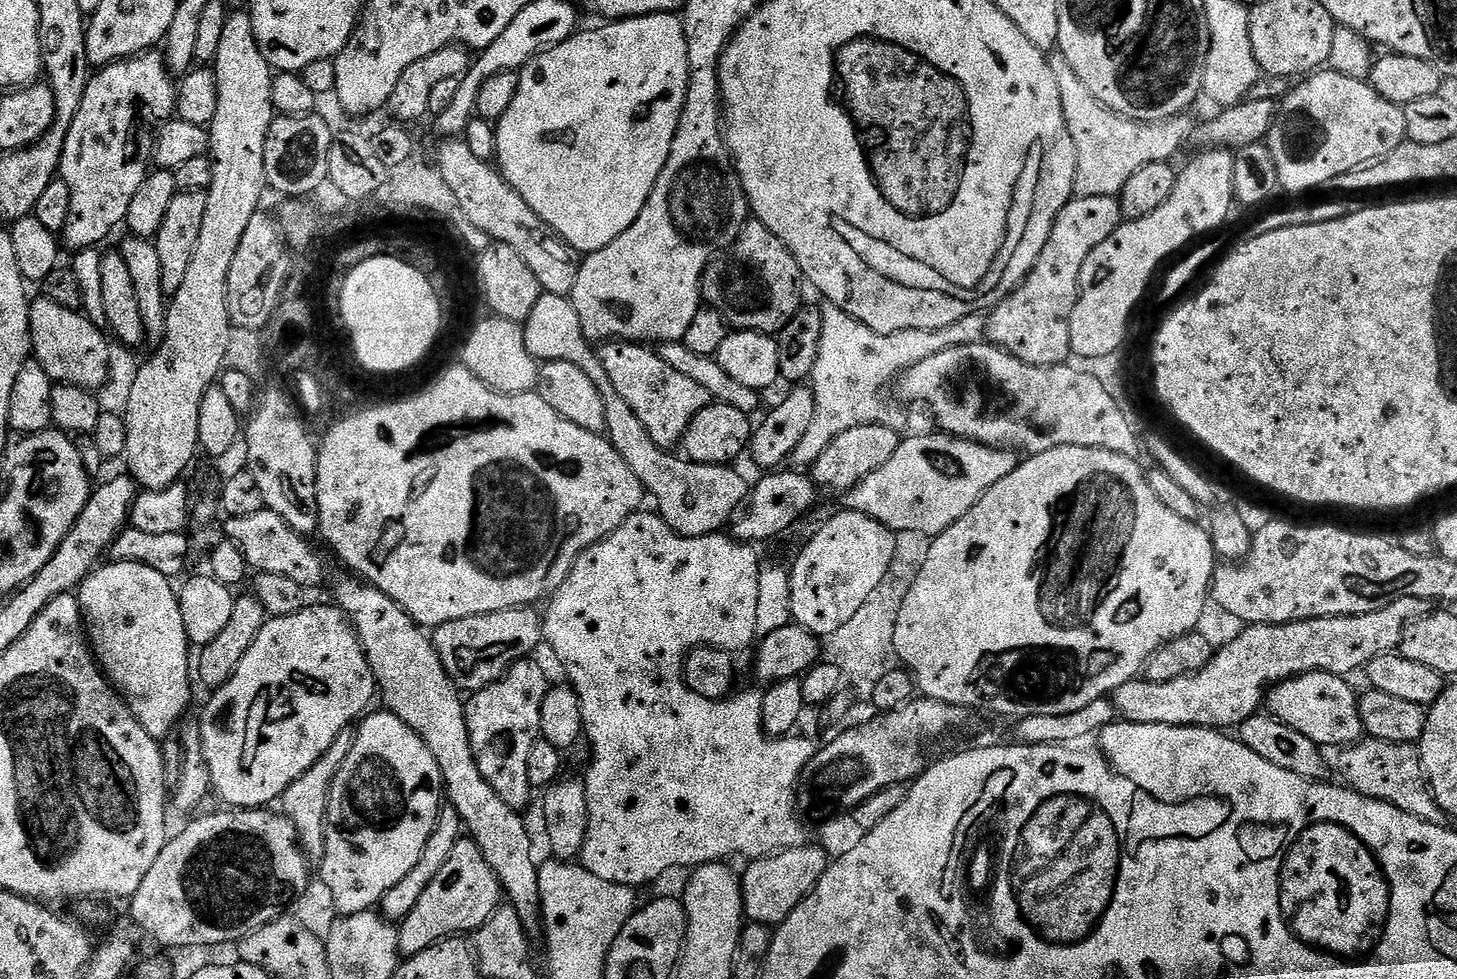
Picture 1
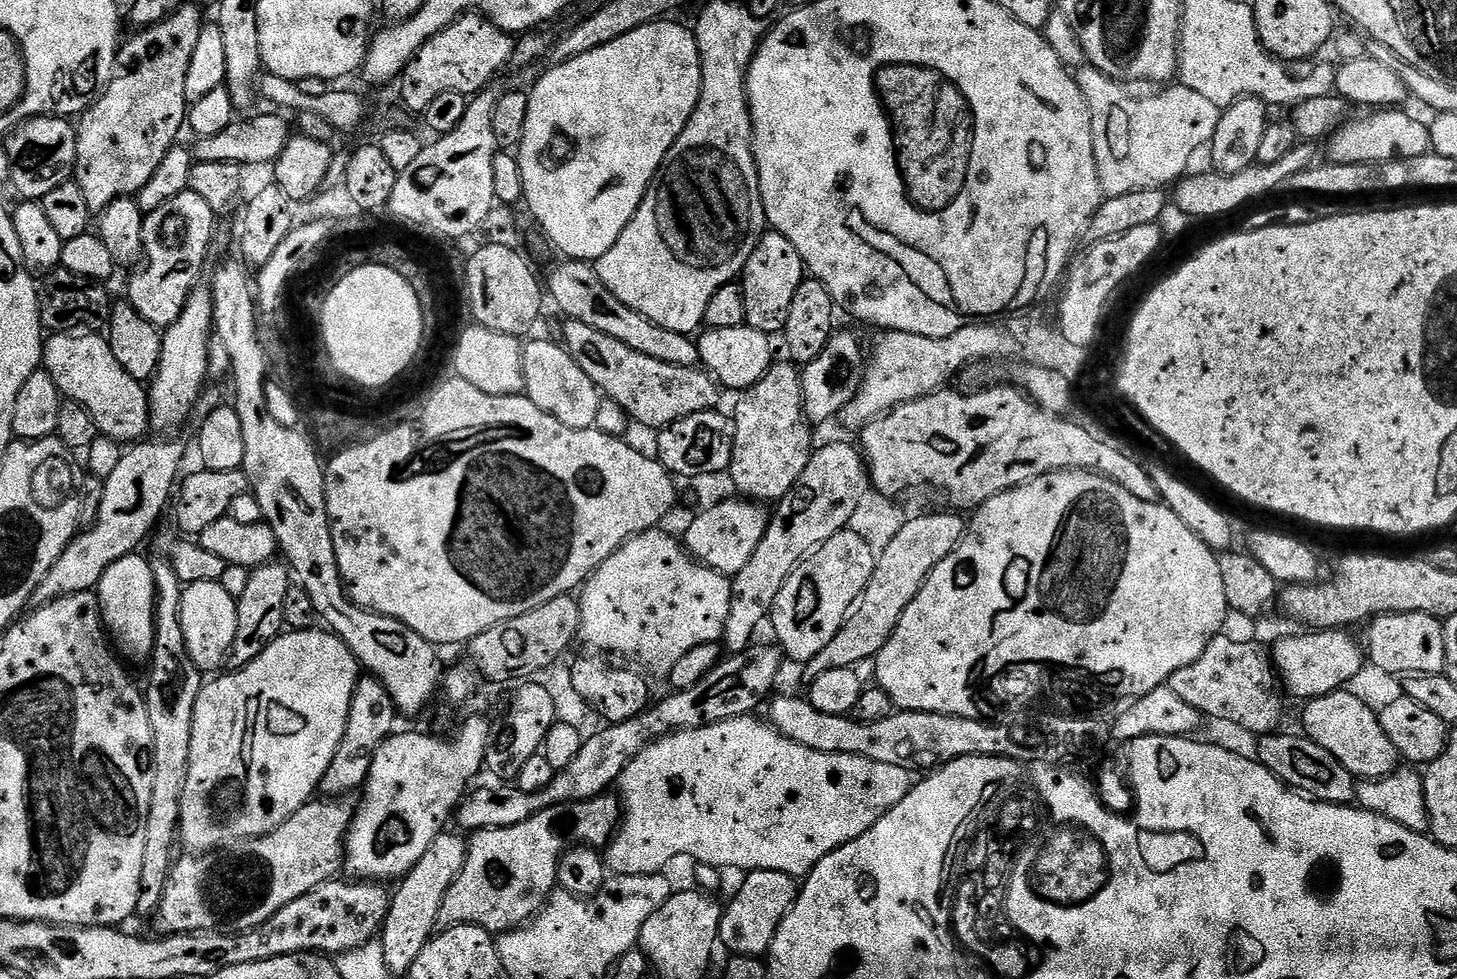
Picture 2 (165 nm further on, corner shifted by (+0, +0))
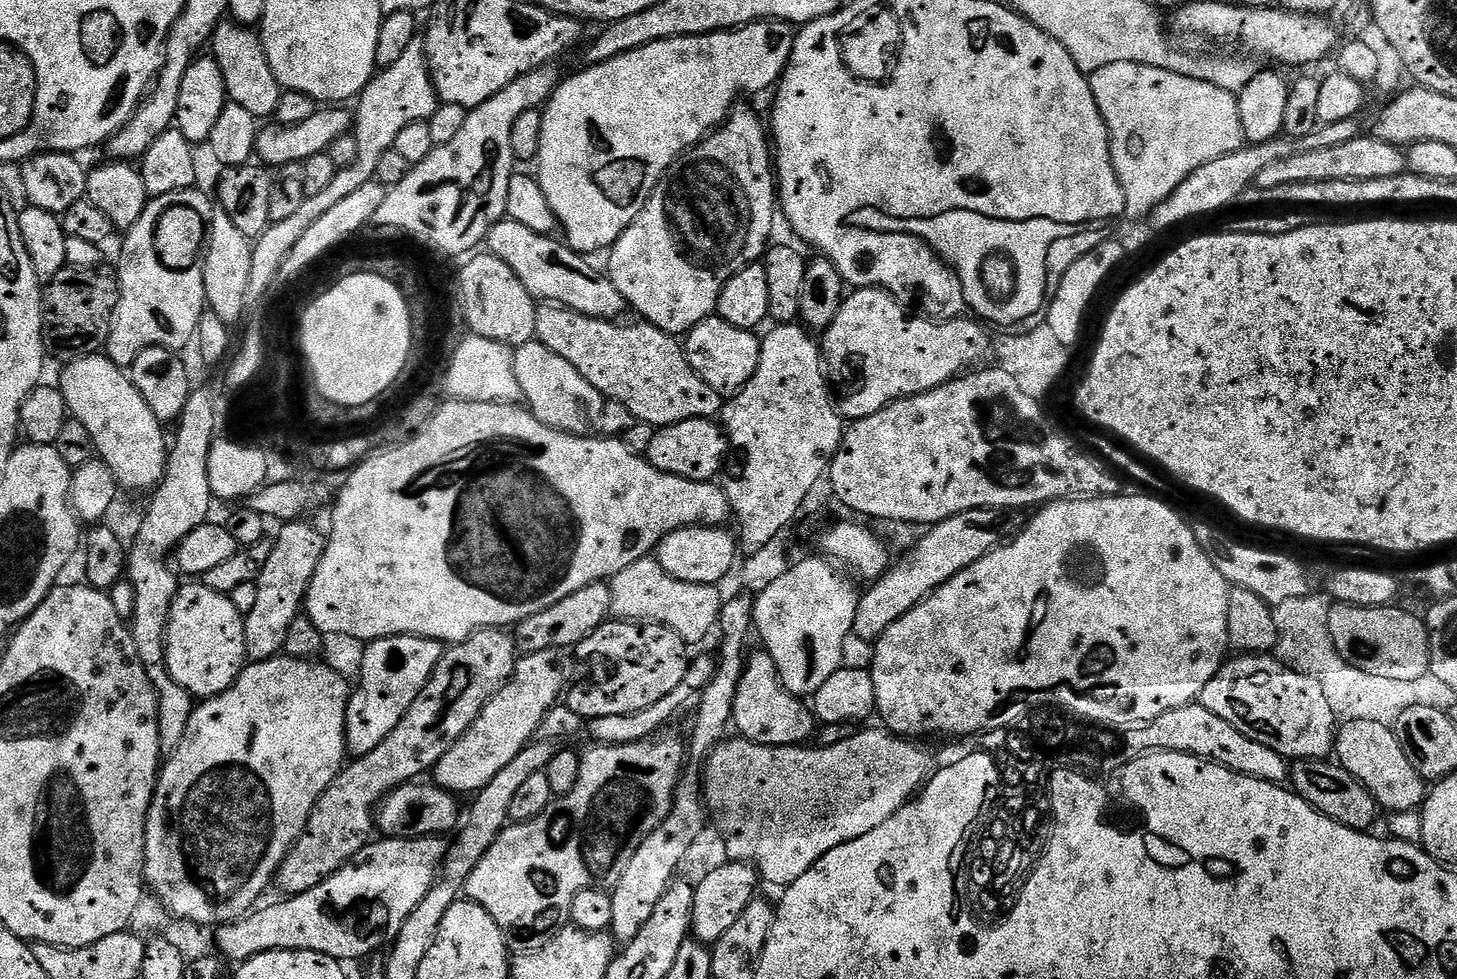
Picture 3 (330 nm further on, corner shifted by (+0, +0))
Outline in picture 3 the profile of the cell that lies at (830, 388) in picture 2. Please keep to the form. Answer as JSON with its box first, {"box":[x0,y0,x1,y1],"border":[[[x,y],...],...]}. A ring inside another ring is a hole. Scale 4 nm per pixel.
{"box":[822,288,988,421],"border":[[[857,288],[845,295],[838,318],[834,318],[832,325],[823,333],[822,356],[838,393],[838,411],[845,421],[870,418],[870,414],[878,414],[878,410],[895,400],[917,396],[948,384],[957,376],[975,369],[988,352],[988,336],[984,333],[983,323],[971,318],[944,318],[941,324],[935,324],[920,316],[908,316],[907,310],[896,300],[899,299],[883,288]]]}

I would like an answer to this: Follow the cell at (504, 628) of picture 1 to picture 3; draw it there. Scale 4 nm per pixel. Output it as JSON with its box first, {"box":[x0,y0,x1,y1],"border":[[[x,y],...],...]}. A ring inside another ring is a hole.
{"box":[514,583,612,653],"border":[[[607,583],[582,586],[582,590],[574,590],[562,602],[554,602],[546,610],[538,614],[530,614],[530,618],[521,620],[514,628],[514,639],[521,653],[541,652],[558,648],[561,650],[575,649],[587,636],[594,634],[598,626],[609,619],[612,603],[610,602],[611,587]]]}

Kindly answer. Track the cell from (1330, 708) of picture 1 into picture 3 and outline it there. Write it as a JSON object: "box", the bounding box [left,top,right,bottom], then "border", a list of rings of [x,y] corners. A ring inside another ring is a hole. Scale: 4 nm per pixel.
{"box":[1335,720,1426,813],"border":[[[1345,720],[1336,729],[1335,759],[1375,798],[1385,813],[1414,812],[1426,799],[1426,781],[1410,766],[1395,731],[1382,722]]]}

